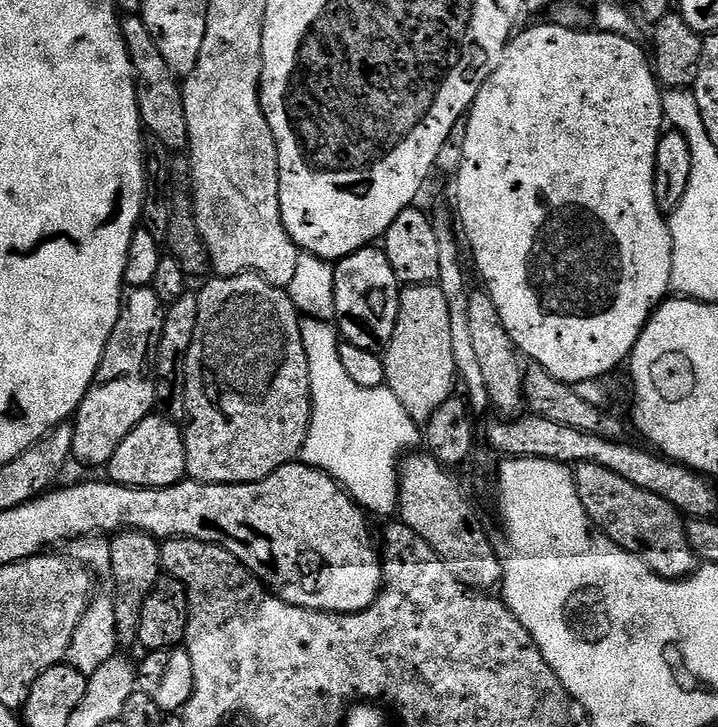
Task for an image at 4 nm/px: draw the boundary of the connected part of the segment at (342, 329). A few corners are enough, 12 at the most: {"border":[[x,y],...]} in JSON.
{"border":[[379,247],[335,265],[334,324],[379,353],[402,285]]}

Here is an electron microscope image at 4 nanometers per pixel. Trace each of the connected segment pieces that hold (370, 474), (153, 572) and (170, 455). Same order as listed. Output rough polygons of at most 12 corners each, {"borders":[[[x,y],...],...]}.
{"borders":[[[305,319],[312,421],[299,459],[393,515],[421,429],[360,388],[337,329]],[[155,536],[110,543],[116,639],[135,645],[142,606],[162,579]],[[147,416],[114,450],[107,479],[169,488],[185,479],[179,423]]]}

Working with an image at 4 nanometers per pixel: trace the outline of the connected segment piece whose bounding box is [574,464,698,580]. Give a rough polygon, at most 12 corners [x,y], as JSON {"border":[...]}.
{"border":[[577,464],[584,513],[663,580],[698,561],[670,502]]}

